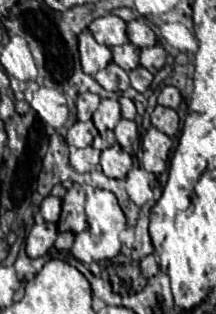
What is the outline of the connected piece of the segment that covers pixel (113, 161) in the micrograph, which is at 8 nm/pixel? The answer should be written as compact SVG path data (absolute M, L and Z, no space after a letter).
M114 144L102 152L100 164L108 178L126 178L126 174L132 168L132 156L128 152L120 150L118 144Z

